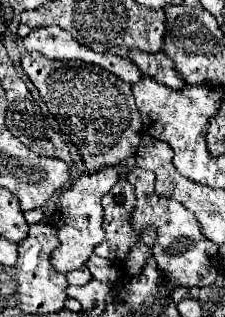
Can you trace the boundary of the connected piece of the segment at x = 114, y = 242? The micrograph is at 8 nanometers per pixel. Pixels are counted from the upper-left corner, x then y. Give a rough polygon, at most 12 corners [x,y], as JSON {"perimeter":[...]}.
{"perimeter":[[121,177],[103,197],[105,239],[95,253],[121,263],[135,243],[133,185]]}

